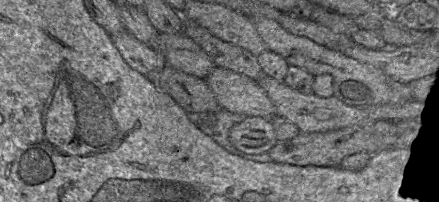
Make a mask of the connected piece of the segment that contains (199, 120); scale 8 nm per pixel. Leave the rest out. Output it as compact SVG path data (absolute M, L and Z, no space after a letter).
M223 108L210 112L187 113L187 116L201 132L209 136L229 153L258 163L271 161L268 152L262 154L245 154L236 149L230 142L229 132L231 128L243 121L246 116L226 111Z

